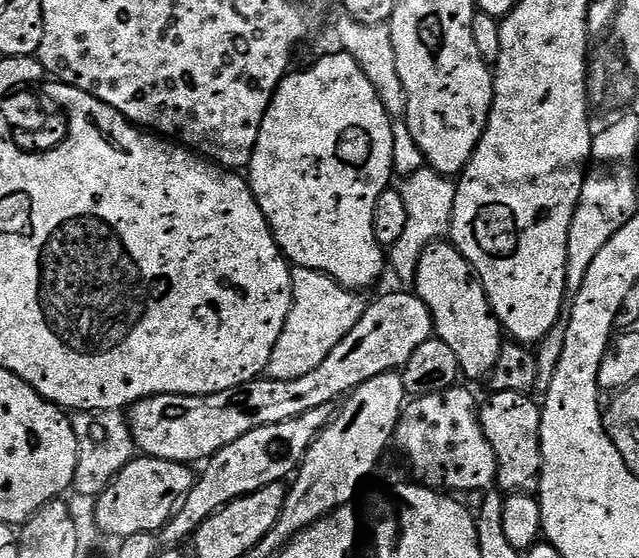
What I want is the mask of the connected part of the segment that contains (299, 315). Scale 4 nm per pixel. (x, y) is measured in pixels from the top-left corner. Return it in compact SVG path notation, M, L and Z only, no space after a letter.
M295 267L292 271L292 310L288 310L288 322L284 322L284 330L280 330L280 338L276 341L276 350L272 350L272 358L268 362L265 375L271 380L295 380L304 378L304 374L312 374L332 350L360 322L367 306L357 291L345 288L322 272Z

